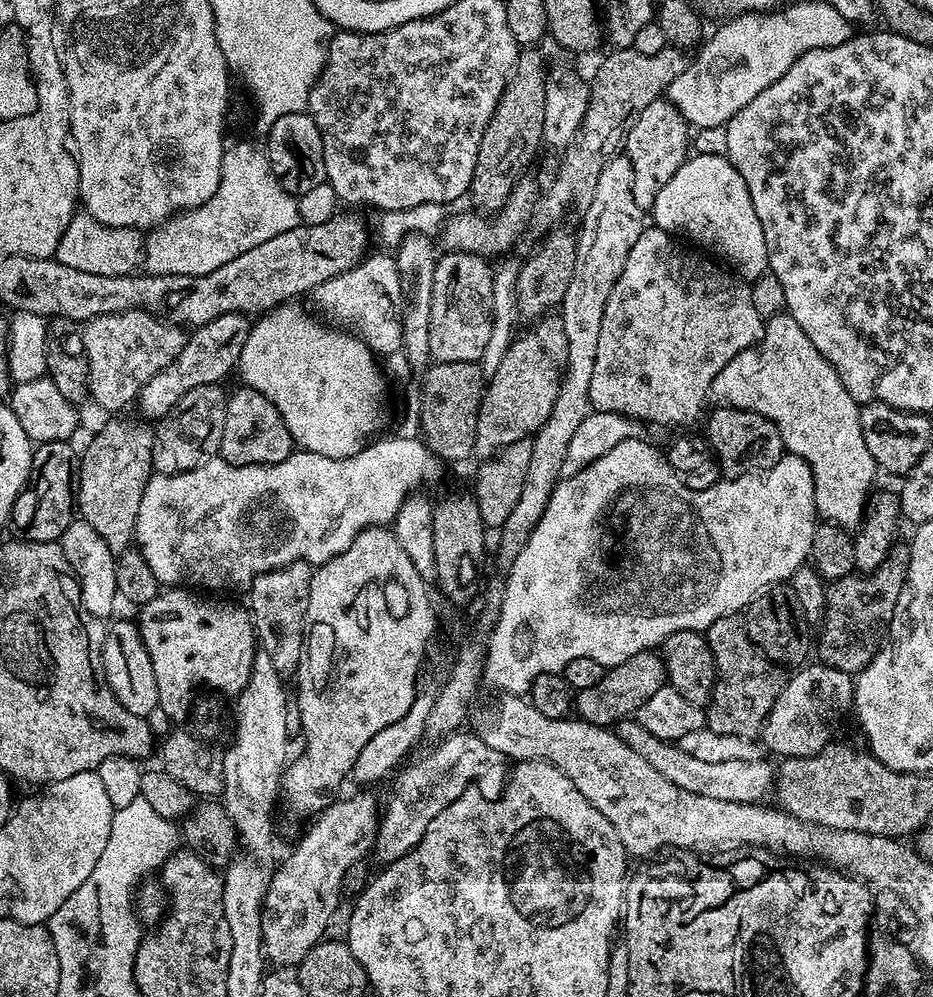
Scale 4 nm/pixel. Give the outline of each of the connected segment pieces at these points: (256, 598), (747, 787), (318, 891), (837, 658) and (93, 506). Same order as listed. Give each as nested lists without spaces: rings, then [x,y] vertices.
[[[305,560],[290,562],[278,570],[256,576],[250,585],[252,592],[252,622],[256,626],[259,647],[270,654],[274,670],[285,678],[292,678],[300,671],[300,659],[304,657],[304,641],[308,626],[308,603],[310,602],[310,582],[313,565]]]
[[[625,718],[615,725],[616,736],[634,750],[634,754],[642,754],[658,774],[674,782],[674,786],[682,786],[682,790],[690,790],[690,794],[702,794],[702,798],[718,798],[722,802],[742,802],[743,804],[759,804],[764,795],[774,788],[774,768],[764,758],[756,761],[702,762],[692,758],[675,743],[659,740],[650,730],[646,730],[635,720]]]
[[[360,790],[357,796],[348,796],[345,800],[336,798],[331,801],[311,821],[308,833],[296,844],[296,849],[275,865],[272,881],[264,899],[264,912],[262,918],[262,942],[264,943],[264,959],[269,965],[277,964],[277,969],[292,970],[310,954],[315,944],[325,939],[328,927],[332,924],[332,915],[342,901],[342,878],[349,866],[354,862],[365,859],[373,851],[376,842],[376,832],[380,829],[381,805],[371,796],[371,791]]]
[[[893,544],[888,556],[871,574],[853,574],[831,581],[824,590],[824,618],[819,625],[820,640],[815,641],[814,652],[819,663],[834,666],[849,674],[859,674],[880,651],[888,635],[888,623],[894,618],[898,594],[902,594],[908,573],[909,545]]]
[[[108,418],[101,426],[100,433],[82,448],[80,486],[76,490],[76,503],[79,519],[94,526],[106,546],[119,554],[133,547],[138,506],[142,506],[146,482],[154,475],[154,428],[151,423],[140,418],[116,419],[120,418]]]

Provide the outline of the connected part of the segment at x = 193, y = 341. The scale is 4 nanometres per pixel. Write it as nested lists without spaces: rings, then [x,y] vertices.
[[[242,312],[222,314],[214,318],[214,322],[206,322],[201,328],[195,329],[187,337],[178,358],[174,358],[170,366],[158,370],[158,374],[154,374],[150,382],[146,382],[138,397],[141,412],[139,415],[149,421],[158,422],[177,402],[186,398],[186,394],[190,394],[194,386],[220,384],[223,376],[228,376],[231,372],[233,375],[240,362],[242,346],[246,346],[246,338],[251,329],[249,317]]]

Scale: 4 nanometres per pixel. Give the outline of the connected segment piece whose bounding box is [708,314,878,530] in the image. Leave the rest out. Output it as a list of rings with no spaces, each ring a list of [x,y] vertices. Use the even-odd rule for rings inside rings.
[[[781,314],[767,320],[762,342],[730,358],[730,362],[722,366],[718,378],[714,378],[708,395],[713,405],[750,410],[754,414],[762,414],[762,418],[770,418],[770,422],[778,426],[785,449],[810,466],[819,519],[845,530],[860,527],[874,488],[872,483],[878,475],[874,458],[870,450],[866,450],[866,438],[862,438],[861,405],[848,393],[846,386],[842,386],[834,366],[830,366],[830,362],[818,354],[814,342],[806,338],[802,326],[798,326],[792,316]]]

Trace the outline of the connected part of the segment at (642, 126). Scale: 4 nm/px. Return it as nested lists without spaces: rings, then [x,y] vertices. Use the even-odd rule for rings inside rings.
[[[655,100],[646,110],[638,112],[629,124],[622,148],[630,166],[634,166],[634,202],[642,209],[651,210],[662,186],[674,178],[678,166],[682,166],[690,155],[690,125],[669,100]]]

